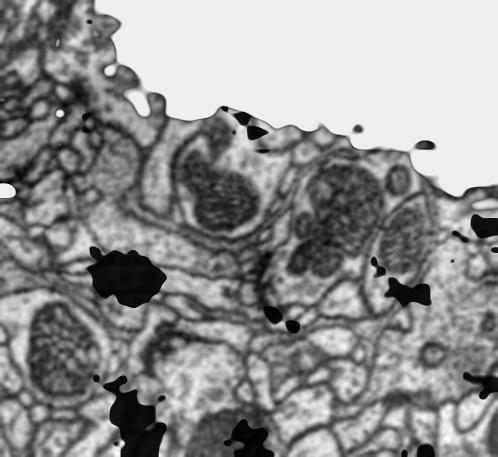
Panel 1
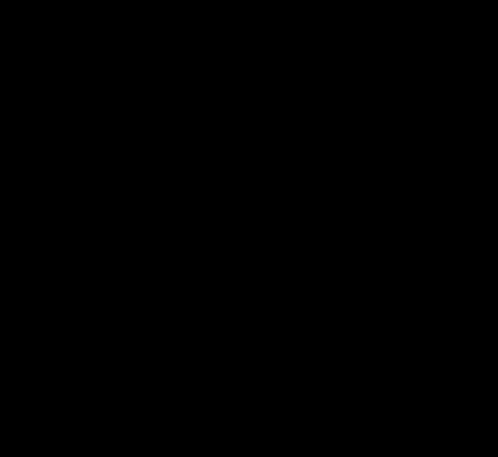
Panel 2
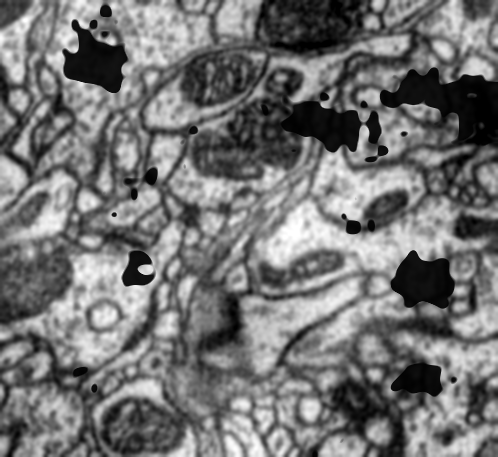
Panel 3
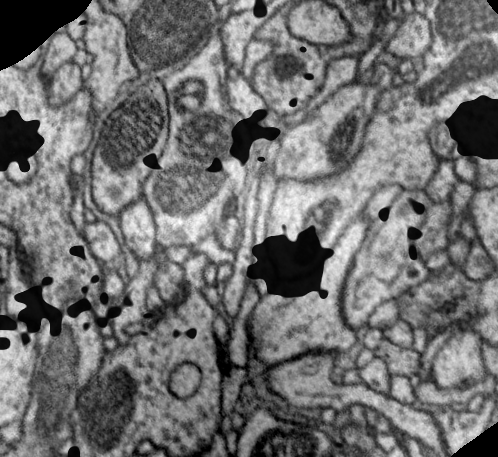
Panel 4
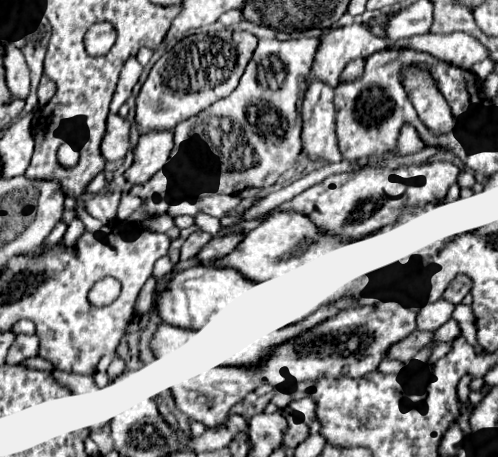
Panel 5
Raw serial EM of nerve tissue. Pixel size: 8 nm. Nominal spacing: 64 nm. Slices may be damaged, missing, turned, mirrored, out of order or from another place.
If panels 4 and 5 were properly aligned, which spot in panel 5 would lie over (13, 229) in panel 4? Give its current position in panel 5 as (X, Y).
(57, 84)

